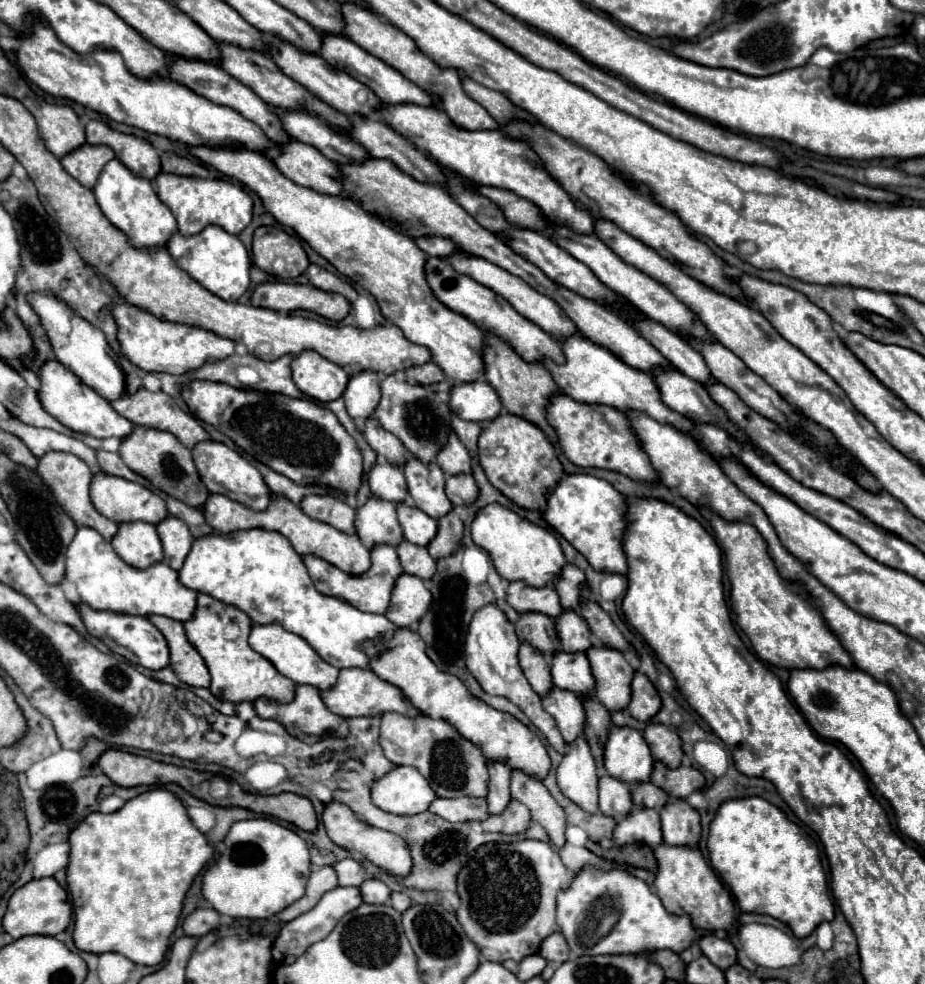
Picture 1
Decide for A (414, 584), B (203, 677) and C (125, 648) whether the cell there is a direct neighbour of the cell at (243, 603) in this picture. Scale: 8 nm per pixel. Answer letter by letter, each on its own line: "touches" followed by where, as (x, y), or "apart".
A: touches (390, 620)
B: apart
C: apart

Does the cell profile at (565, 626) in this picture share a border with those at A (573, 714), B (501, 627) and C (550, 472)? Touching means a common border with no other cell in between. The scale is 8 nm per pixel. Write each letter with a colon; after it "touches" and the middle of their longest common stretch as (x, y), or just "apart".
A: apart
B: apart
C: apart

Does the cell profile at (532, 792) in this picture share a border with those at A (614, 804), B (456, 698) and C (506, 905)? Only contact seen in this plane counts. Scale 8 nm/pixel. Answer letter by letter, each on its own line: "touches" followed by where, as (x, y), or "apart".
A: apart
B: touches (525, 772)
C: touches (552, 844)

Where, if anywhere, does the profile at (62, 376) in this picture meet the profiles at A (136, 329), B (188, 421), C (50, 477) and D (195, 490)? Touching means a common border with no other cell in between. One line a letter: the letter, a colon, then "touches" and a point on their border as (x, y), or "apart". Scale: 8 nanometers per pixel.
A: apart
B: touches (120, 414)
C: apart
D: touches (127, 434)

